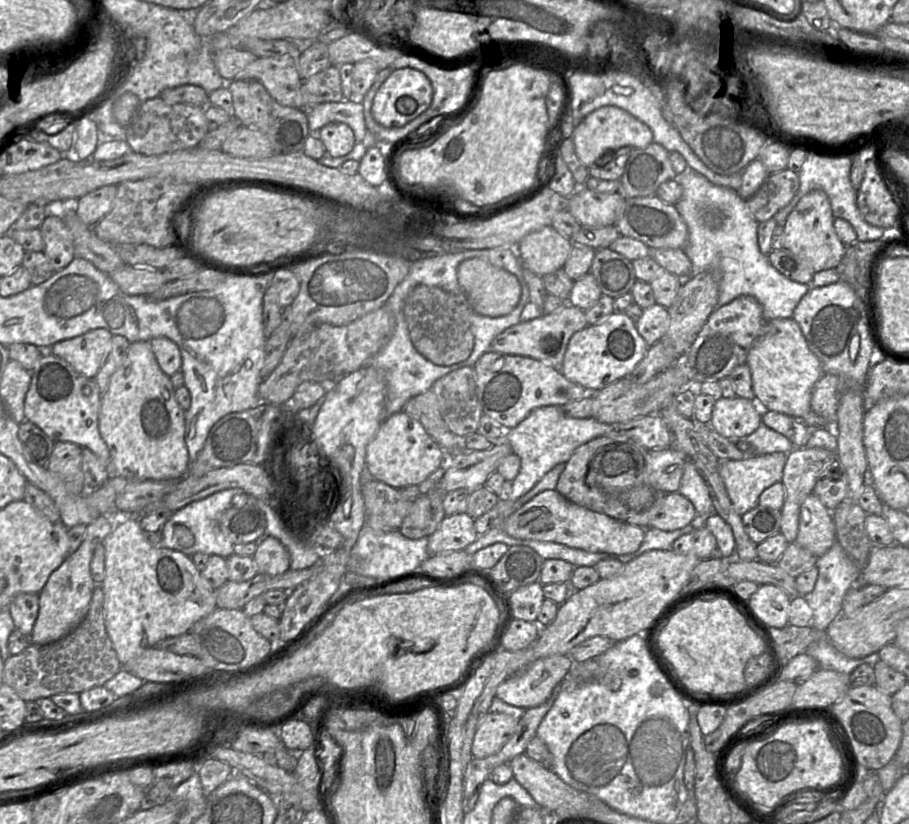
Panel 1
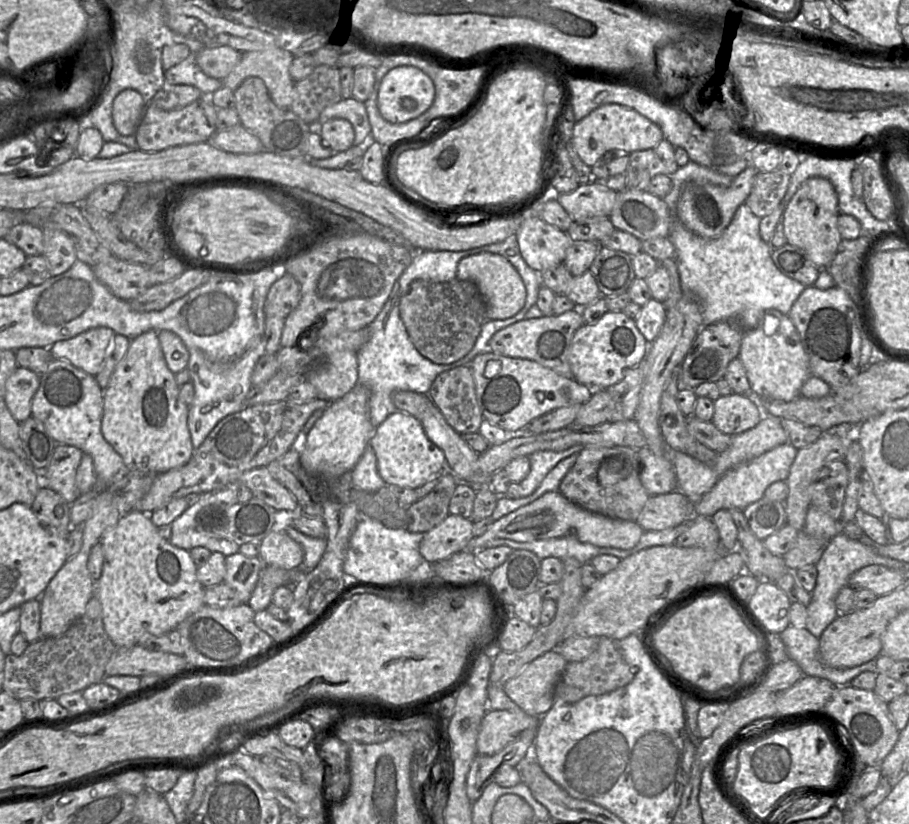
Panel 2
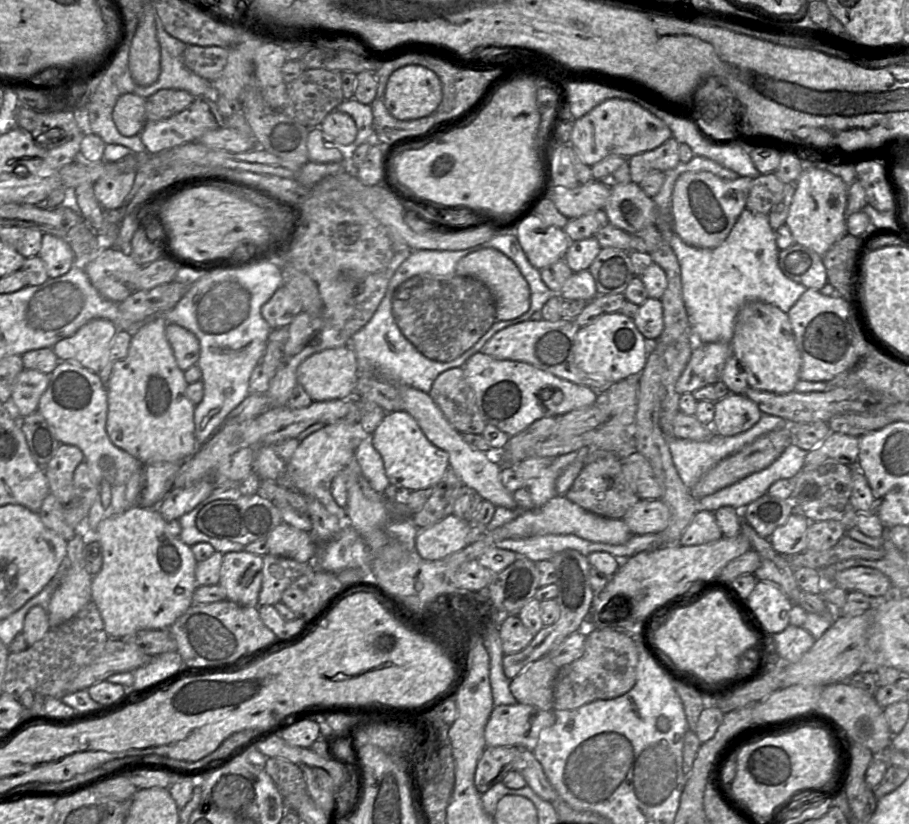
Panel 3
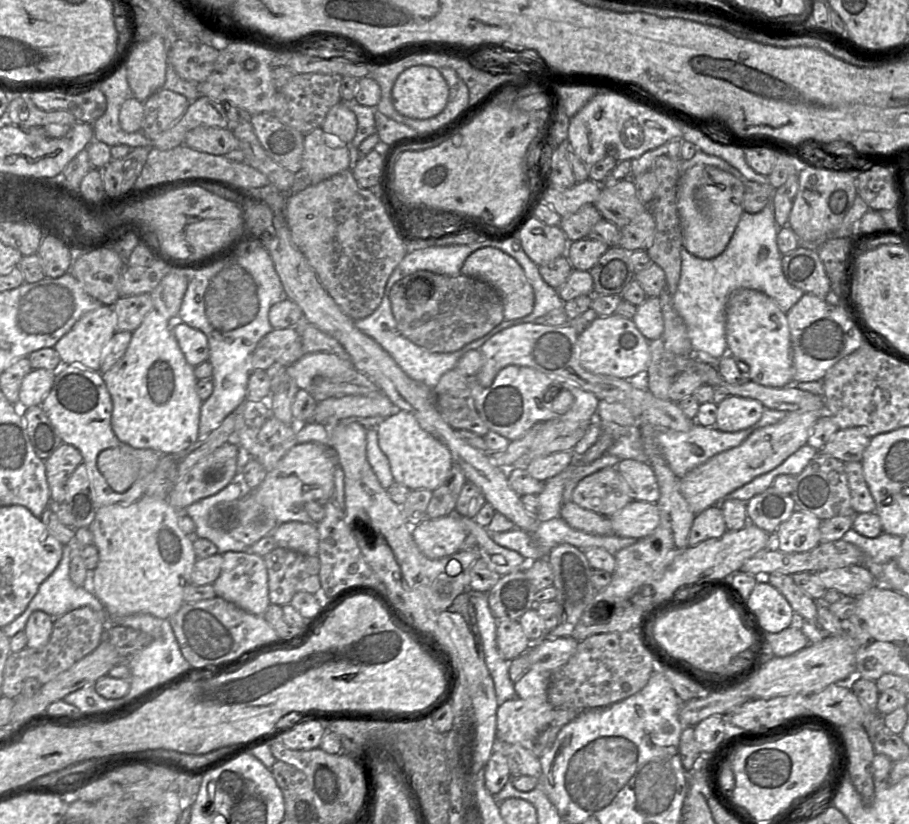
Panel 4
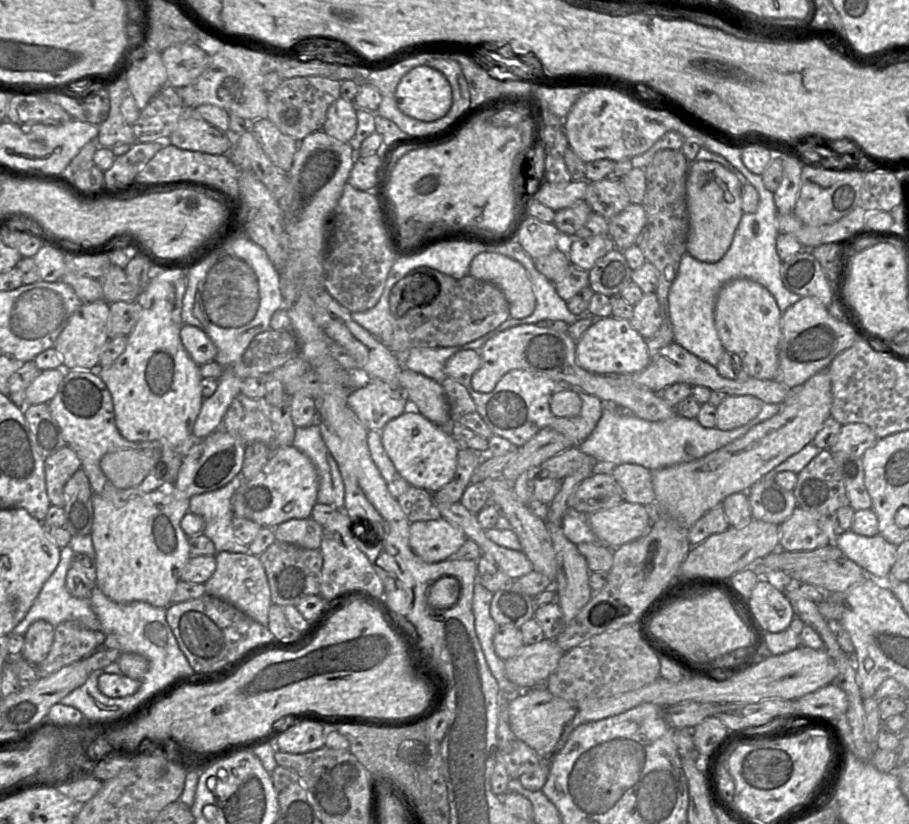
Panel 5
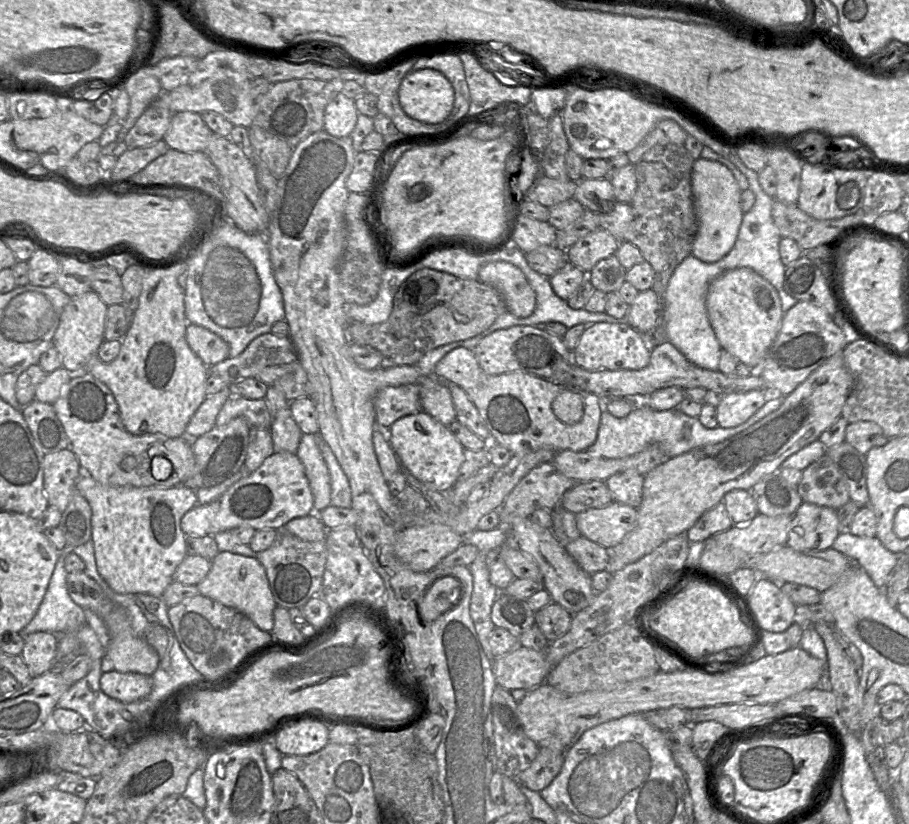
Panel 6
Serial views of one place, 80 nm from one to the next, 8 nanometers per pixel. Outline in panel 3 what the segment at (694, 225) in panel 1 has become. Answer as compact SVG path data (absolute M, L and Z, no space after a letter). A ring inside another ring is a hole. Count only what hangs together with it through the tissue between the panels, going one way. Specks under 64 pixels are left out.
M694 156L688 163L680 162L675 168L664 172L665 181L658 194L652 198L657 208L656 226L679 262L682 296L695 342L730 343L736 316L744 304L761 301L788 313L806 288L787 278L781 271L776 235L769 224L768 214L752 213L745 208L728 237L715 248L696 248L684 243L673 231L672 192L678 177L688 171L711 172L726 180L737 179L737 173L713 160Z

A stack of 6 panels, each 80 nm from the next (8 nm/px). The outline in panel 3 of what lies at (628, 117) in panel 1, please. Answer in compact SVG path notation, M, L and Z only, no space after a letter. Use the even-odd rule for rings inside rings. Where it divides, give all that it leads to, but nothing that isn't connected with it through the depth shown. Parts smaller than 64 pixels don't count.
M610 98L575 120L571 143L577 148L583 163L591 167L609 155L629 158L654 150L671 137L672 132L667 124L639 103Z

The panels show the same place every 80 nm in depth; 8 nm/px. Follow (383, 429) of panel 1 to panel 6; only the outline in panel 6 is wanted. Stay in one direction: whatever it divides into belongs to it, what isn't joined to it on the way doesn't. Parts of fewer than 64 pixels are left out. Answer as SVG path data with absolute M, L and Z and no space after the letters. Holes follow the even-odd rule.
M423 410L406 415L388 428L388 441L400 463L418 480L440 492L446 492L457 481L465 448L445 426Z

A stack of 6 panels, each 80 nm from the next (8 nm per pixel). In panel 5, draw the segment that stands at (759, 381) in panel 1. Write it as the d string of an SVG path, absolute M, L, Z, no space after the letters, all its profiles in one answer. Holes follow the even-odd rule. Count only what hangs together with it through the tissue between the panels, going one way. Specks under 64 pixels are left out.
M748 278L727 282L717 296L714 322L724 349L737 356L750 377L775 380L778 372L778 346L782 313L772 294Z

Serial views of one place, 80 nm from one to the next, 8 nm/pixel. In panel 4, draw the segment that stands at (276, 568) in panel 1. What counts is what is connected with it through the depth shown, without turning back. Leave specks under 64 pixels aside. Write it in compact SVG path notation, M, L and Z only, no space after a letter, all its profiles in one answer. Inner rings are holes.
M290 521L279 523L272 532L276 547L290 549L308 556L317 556L319 533L315 523Z

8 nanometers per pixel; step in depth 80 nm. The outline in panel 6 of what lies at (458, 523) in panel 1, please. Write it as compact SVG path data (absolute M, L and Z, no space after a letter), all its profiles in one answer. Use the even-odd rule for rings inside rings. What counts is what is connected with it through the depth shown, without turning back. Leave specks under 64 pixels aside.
M445 525L411 526L398 532L395 553L412 570L424 572L434 569L463 542L462 536Z

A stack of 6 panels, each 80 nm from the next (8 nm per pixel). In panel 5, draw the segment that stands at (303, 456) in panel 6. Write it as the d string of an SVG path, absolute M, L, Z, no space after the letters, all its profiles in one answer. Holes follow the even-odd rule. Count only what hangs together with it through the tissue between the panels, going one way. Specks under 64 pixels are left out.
M314 422L307 427L296 427L292 445L307 455L317 470L319 487L316 501L326 505L332 504L333 488L328 464L329 452L322 439L319 424Z

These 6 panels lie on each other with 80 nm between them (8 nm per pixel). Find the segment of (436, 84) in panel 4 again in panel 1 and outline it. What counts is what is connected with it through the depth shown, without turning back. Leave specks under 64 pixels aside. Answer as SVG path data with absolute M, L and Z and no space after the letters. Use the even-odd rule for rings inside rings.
M413 68L394 70L379 87L372 103L372 116L376 122L386 128L398 128L406 125L425 110L432 102L433 88L428 77Z

